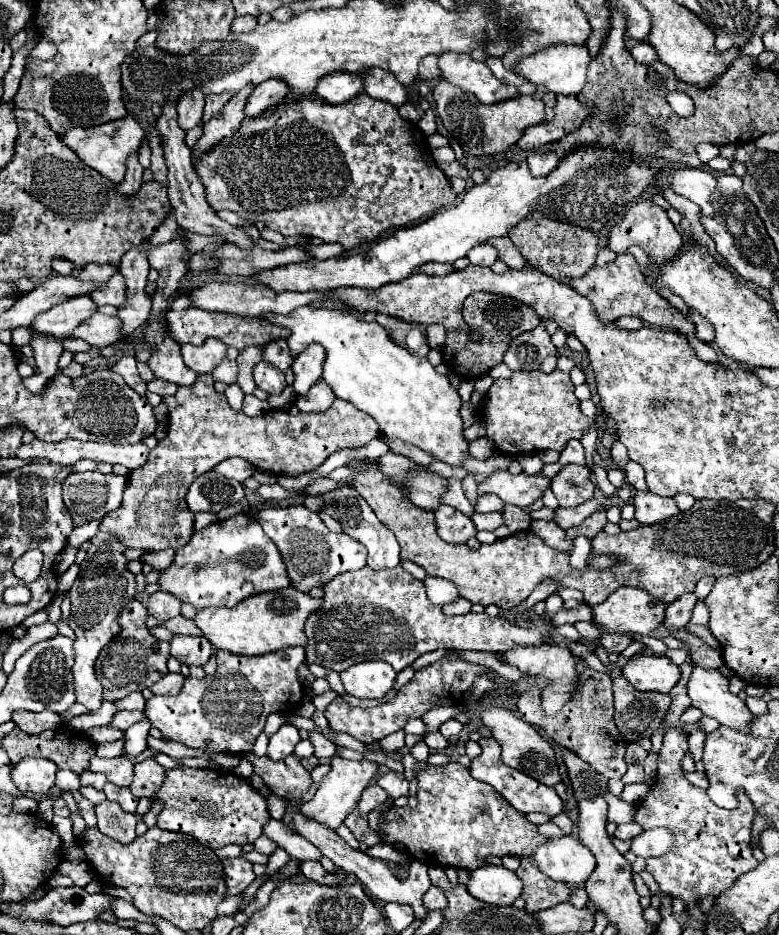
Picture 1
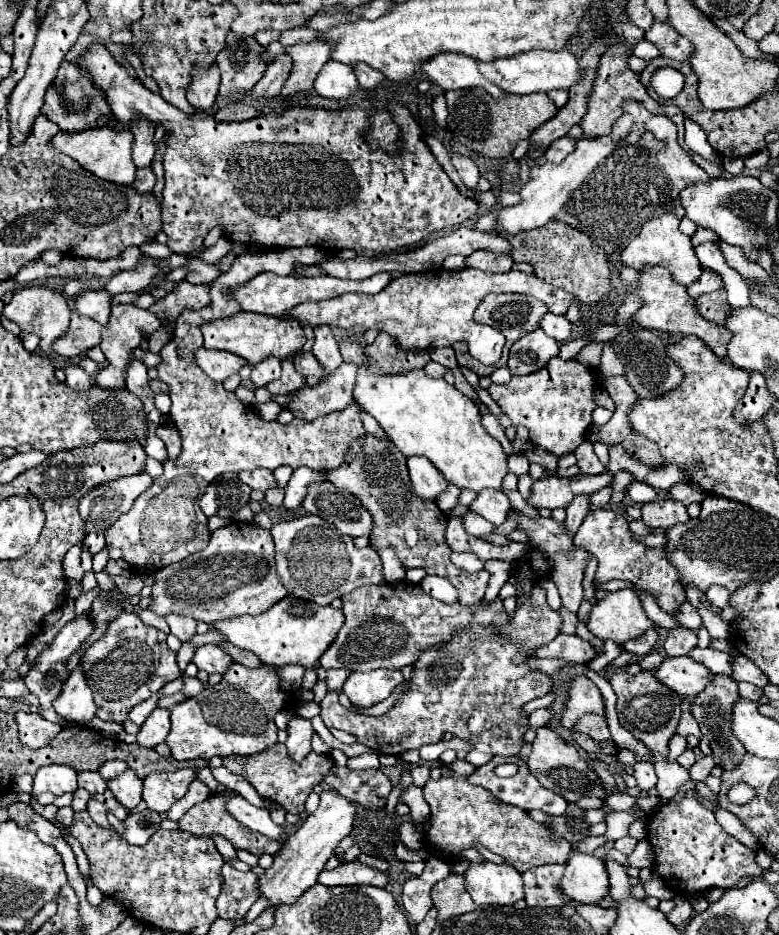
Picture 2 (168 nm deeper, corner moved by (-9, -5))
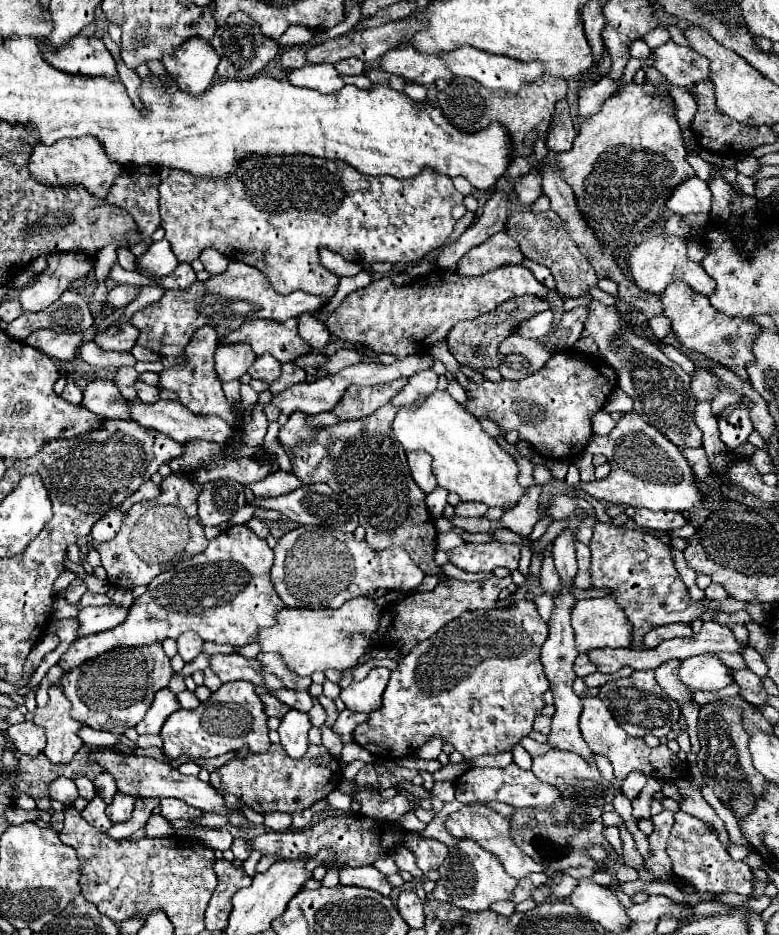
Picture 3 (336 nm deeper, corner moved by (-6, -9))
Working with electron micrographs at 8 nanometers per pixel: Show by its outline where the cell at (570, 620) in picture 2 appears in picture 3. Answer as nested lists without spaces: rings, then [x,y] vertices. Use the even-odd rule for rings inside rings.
[[[544,593],[544,595],[538,595],[538,597],[534,597],[532,601],[536,603],[540,617],[542,617],[544,621],[550,621],[550,617],[552,617],[552,611],[554,611],[554,599],[552,599],[552,595],[546,595],[546,593]]]

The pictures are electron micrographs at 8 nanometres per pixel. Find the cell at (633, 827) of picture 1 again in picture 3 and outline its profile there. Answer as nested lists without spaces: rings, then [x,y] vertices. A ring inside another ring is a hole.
[[[618,825],[618,829],[620,829],[620,839],[622,839],[622,843],[624,843],[624,853],[622,853],[622,861],[626,863],[626,865],[630,865],[630,867],[634,867],[634,869],[640,869],[642,867],[642,857],[638,855],[638,851],[634,849],[634,839],[632,839],[632,835],[626,831],[626,827],[624,825]]]

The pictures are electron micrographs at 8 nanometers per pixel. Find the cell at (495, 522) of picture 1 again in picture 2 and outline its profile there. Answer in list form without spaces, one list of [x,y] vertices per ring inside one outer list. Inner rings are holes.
[[[467,511],[461,521],[465,523],[465,531],[471,533],[473,537],[481,537],[485,533],[493,533],[495,531],[495,525],[491,525],[489,521],[485,521],[481,515],[475,515],[473,511]]]

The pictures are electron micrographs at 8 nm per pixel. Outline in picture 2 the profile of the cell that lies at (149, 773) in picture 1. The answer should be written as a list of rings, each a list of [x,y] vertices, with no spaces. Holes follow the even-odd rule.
[[[181,769],[175,773],[151,773],[143,779],[142,799],[149,809],[167,813],[175,801],[179,801],[189,783],[197,777],[199,769]]]

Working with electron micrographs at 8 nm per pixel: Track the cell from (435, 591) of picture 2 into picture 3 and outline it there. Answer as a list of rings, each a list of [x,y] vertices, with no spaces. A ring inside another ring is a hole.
[[[302,525],[284,533],[274,547],[272,583],[286,607],[338,609],[358,595],[374,595],[376,589],[410,593],[422,583],[424,575],[402,547],[390,551],[370,551],[366,541],[356,541],[352,533],[326,527]]]

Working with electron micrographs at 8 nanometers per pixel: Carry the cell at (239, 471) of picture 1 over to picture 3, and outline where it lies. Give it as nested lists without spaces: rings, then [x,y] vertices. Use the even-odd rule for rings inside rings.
[[[274,471],[268,477],[264,477],[262,481],[250,483],[248,487],[252,489],[254,497],[278,497],[278,495],[284,495],[284,493],[298,489],[300,485],[302,483],[298,483],[298,477],[294,473]]]

